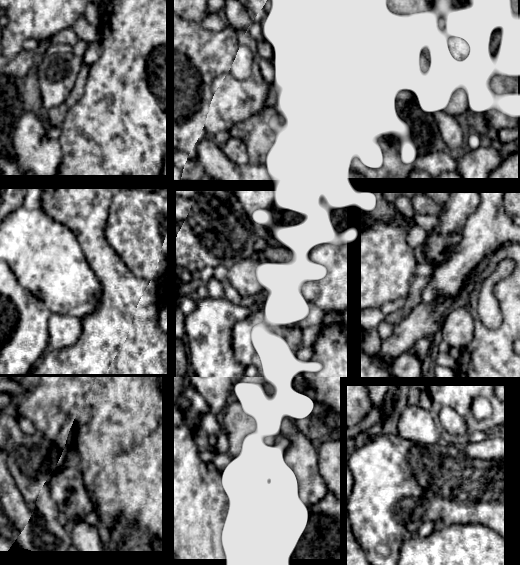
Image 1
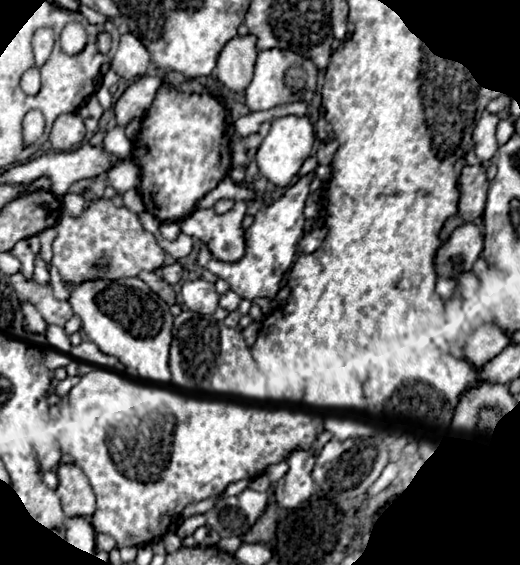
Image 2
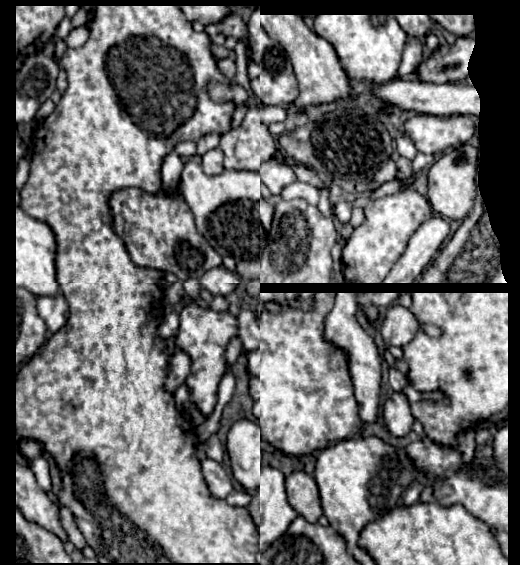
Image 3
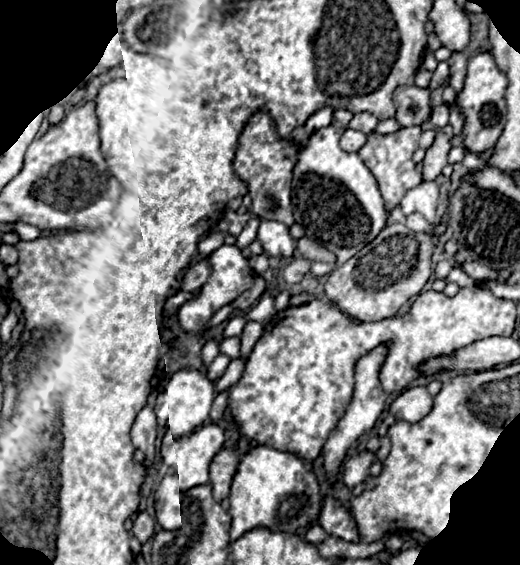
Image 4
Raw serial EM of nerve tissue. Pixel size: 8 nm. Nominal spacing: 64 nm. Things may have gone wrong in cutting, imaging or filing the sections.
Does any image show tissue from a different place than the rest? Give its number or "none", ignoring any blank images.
none

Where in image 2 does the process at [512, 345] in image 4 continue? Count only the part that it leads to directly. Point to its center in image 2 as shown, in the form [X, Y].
[63, 169]

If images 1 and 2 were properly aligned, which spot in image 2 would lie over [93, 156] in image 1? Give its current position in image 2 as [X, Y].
[252, 429]

